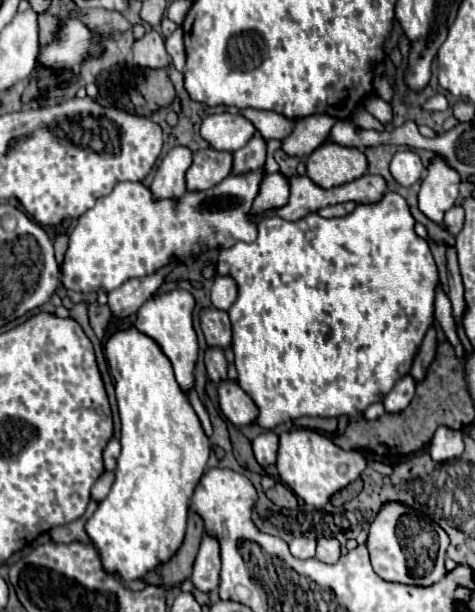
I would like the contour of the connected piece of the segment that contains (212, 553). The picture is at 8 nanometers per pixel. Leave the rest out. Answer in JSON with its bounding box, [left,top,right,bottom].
[191,535,221,593]

